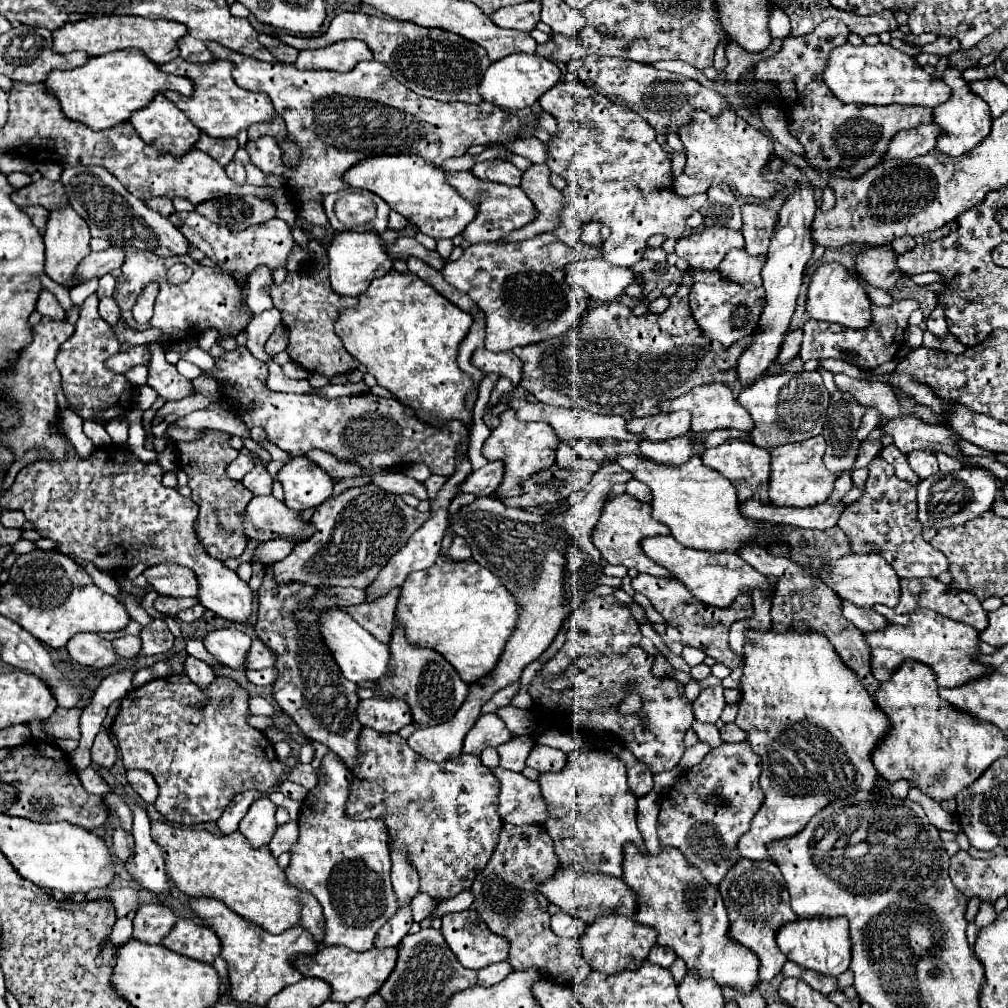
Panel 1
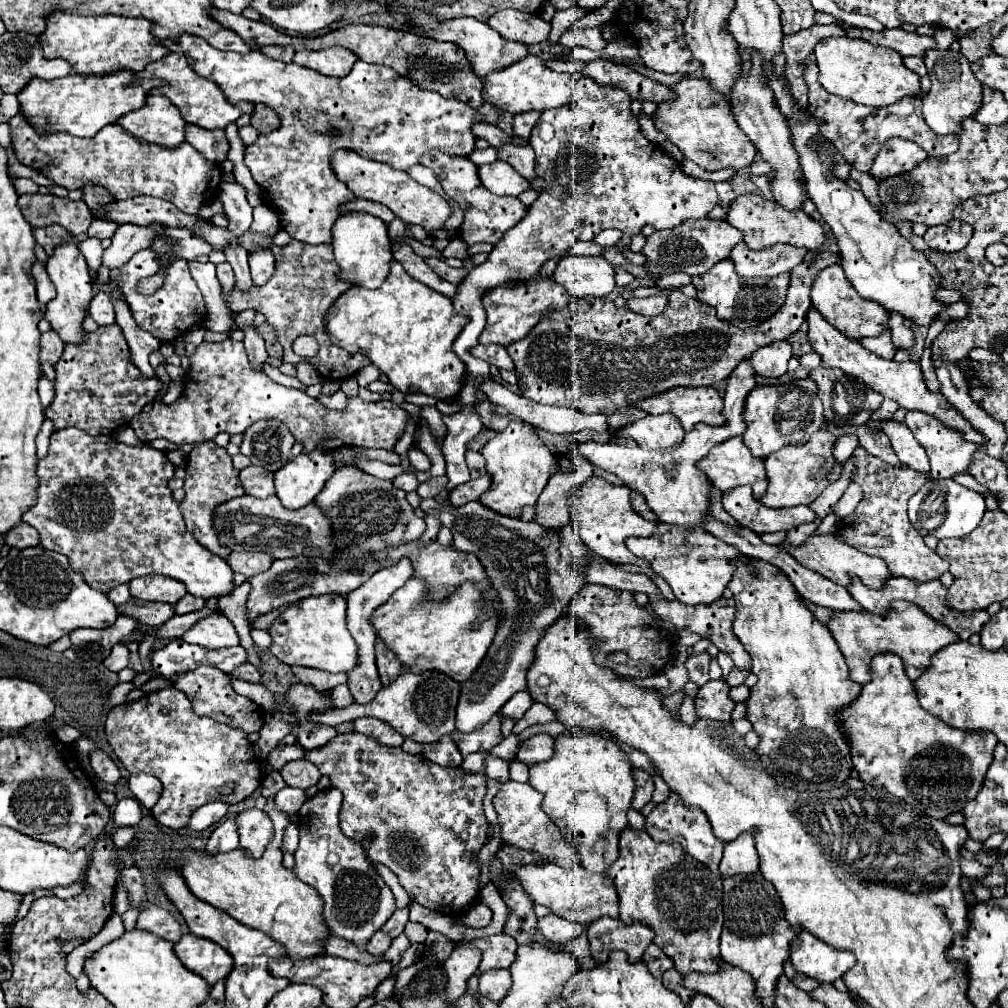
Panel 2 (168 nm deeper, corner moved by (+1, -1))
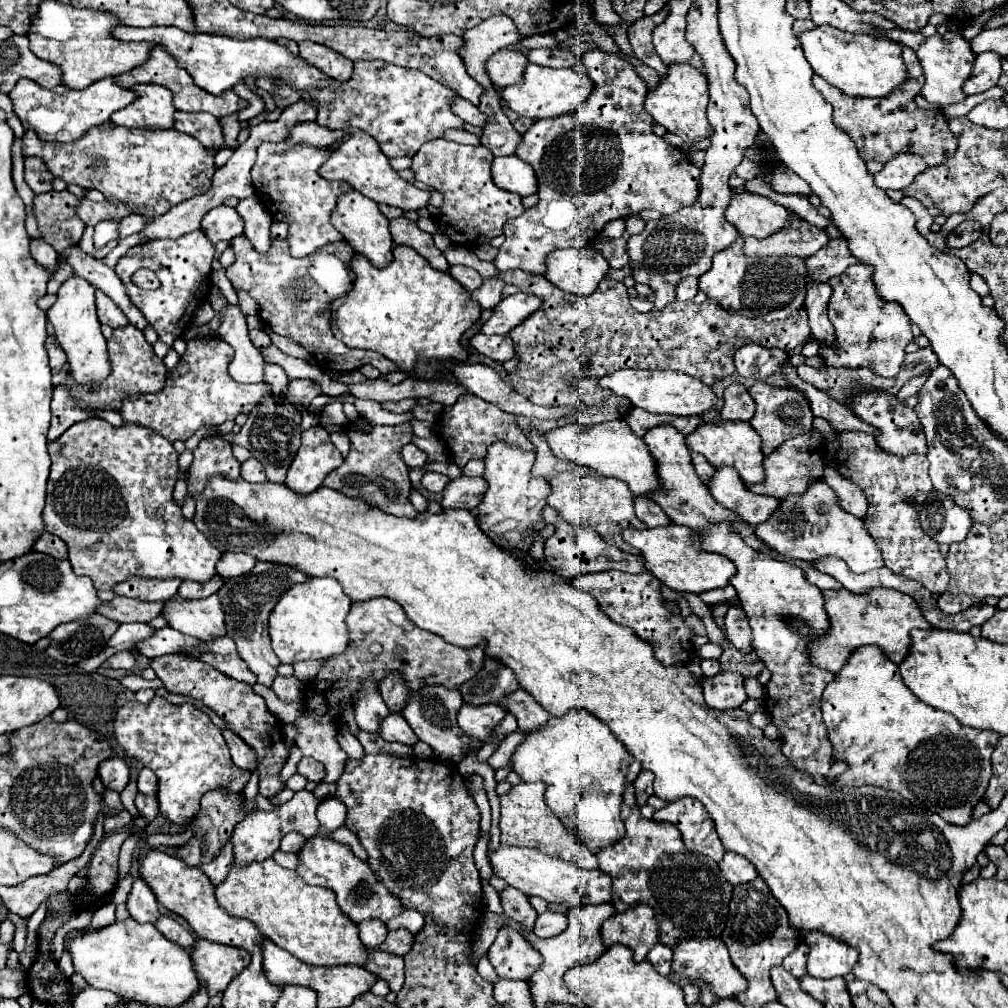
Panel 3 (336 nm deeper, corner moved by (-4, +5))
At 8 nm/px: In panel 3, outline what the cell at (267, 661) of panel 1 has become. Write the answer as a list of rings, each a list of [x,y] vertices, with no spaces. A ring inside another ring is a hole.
[[[166,626],[166,628],[156,630],[150,638],[138,642],[134,646],[134,650],[138,654],[146,656],[146,658],[158,658],[158,656],[164,656],[164,654],[184,652],[190,646],[200,646],[200,640],[196,640],[192,636],[186,636],[182,632],[176,632],[174,628]]]

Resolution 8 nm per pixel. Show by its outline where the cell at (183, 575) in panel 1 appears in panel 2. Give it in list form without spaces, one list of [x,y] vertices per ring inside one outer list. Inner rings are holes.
[[[153,574],[147,578],[133,578],[129,582],[129,590],[133,598],[169,602],[169,604],[177,604],[187,594],[187,588],[183,582],[175,582],[175,578],[165,578],[159,574]]]

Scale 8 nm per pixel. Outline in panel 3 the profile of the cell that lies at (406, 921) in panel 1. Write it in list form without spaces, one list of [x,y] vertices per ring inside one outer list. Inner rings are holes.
[[[368,920],[368,922],[360,922],[358,924],[360,928],[360,940],[368,946],[368,948],[376,948],[384,942],[386,934],[388,934],[388,928],[384,922],[380,920]]]

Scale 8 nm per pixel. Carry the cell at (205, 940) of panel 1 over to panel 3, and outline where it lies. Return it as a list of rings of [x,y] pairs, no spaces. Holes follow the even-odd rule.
[[[200,938],[194,944],[192,962],[200,980],[206,982],[208,994],[214,996],[218,992],[224,992],[232,978],[236,978],[250,964],[250,954],[242,948],[224,944],[220,946],[216,942]]]

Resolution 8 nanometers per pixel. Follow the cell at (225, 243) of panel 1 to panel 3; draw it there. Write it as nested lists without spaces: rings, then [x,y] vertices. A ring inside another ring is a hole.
[[[84,198],[76,206],[76,214],[80,216],[80,220],[86,226],[96,226],[102,220],[108,220],[108,218],[124,218],[124,216],[128,216],[132,212],[124,204],[110,204],[108,200],[104,204],[98,204],[98,202],[92,202],[92,200]]]

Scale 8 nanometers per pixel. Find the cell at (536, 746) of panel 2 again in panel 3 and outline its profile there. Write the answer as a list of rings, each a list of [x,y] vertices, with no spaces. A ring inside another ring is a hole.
[[[518,688],[516,692],[504,696],[500,700],[500,706],[506,708],[510,714],[514,714],[518,728],[526,732],[542,728],[550,718],[550,714],[524,688]]]

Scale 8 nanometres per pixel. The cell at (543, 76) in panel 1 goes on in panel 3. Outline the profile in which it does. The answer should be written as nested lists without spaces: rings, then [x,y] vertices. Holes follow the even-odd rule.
[[[528,64],[524,82],[518,86],[508,86],[502,90],[502,98],[520,116],[528,116],[534,120],[540,118],[554,118],[554,116],[564,116],[570,112],[576,112],[592,94],[594,82],[590,80],[588,74],[578,72],[574,68],[544,68],[538,64]]]

